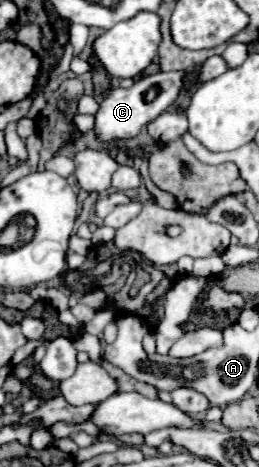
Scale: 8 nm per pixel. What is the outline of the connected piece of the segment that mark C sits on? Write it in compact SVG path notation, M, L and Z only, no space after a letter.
M160 71L156 75L138 79L130 89L122 87L112 89L100 103L100 111L96 113L96 135L106 143L136 137L144 125L148 125L152 119L156 119L168 107L174 105L174 101L182 93L184 77L186 77L184 71L168 71L168 73Z

